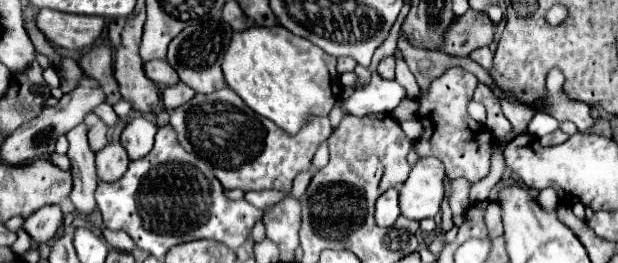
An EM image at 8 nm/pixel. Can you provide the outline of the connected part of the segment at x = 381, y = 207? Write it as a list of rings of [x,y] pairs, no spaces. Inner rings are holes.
[[[388,189],[376,201],[374,219],[376,219],[376,223],[380,227],[392,227],[392,223],[398,219],[398,215],[400,215],[400,209],[398,209],[398,191],[396,189]]]

